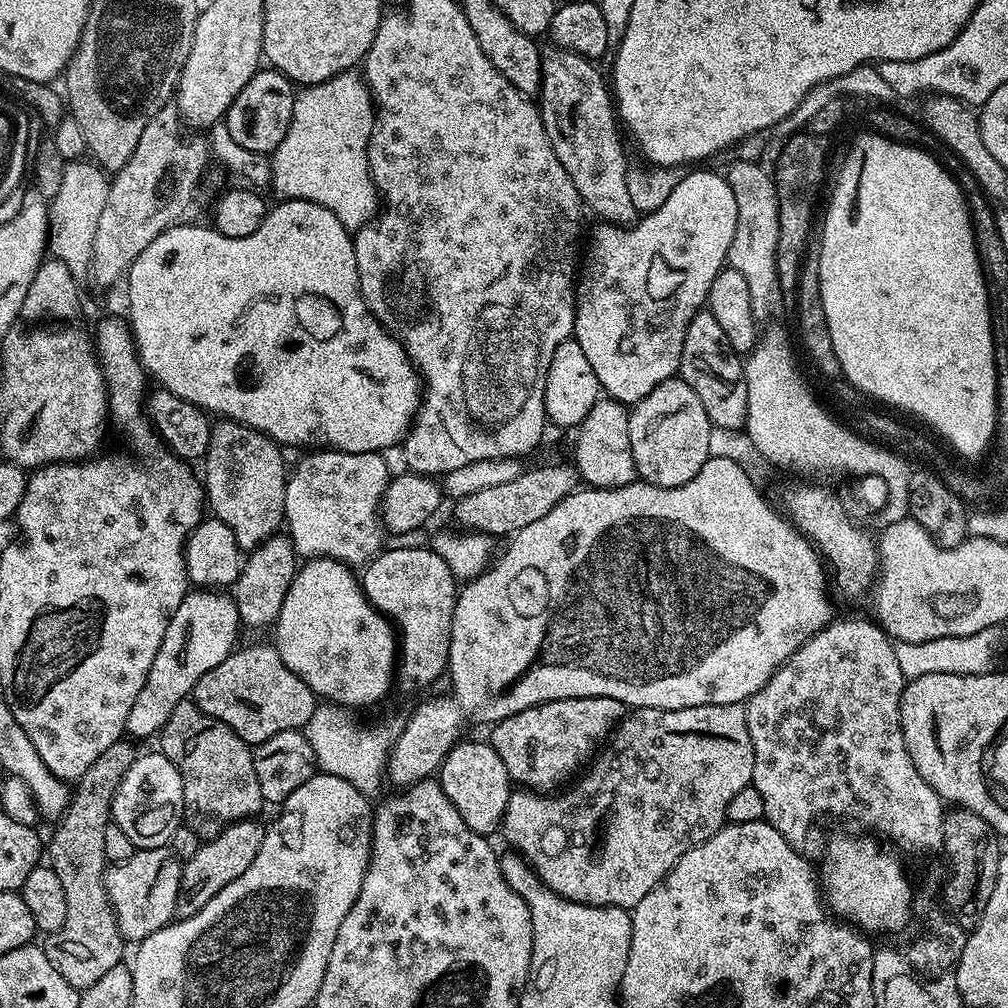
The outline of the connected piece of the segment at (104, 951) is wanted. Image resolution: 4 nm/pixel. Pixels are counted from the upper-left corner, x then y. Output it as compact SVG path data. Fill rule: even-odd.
M122 738L94 758L94 766L75 781L68 808L55 821L52 841L46 844L47 859L48 856L52 859L50 866L62 878L66 893L66 922L62 922L59 930L47 933L48 941L43 941L42 947L54 970L77 990L94 986L102 974L125 959L126 941L120 935L116 911L106 894L104 873L110 864L106 858L106 826L110 822L114 794L138 755L138 749L131 743L135 744L131 739Z

